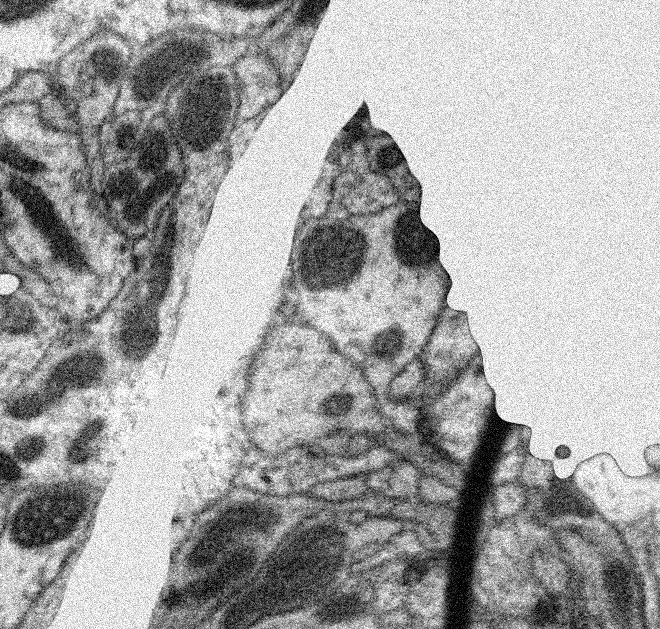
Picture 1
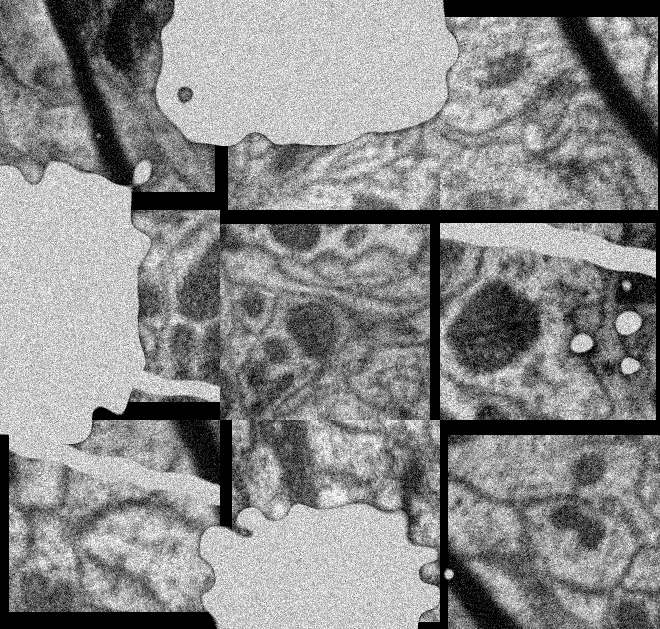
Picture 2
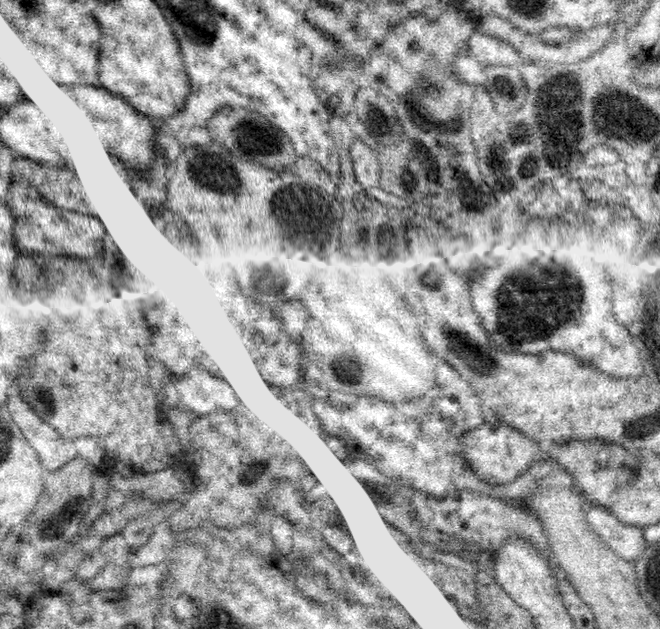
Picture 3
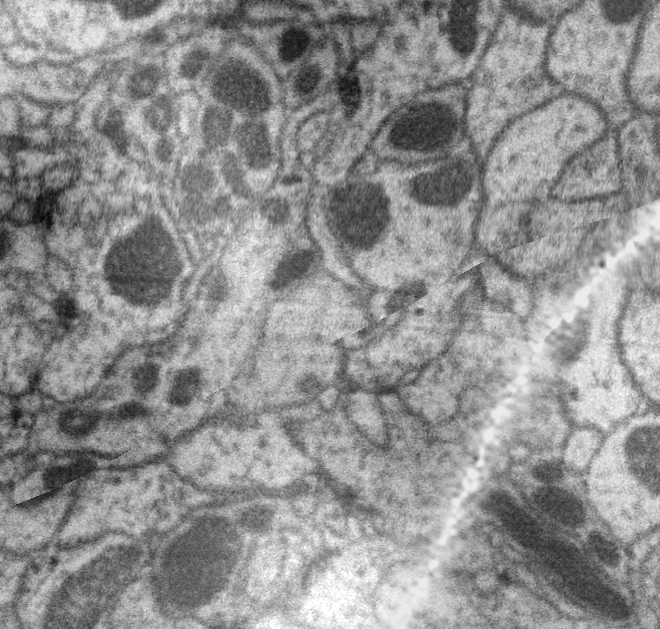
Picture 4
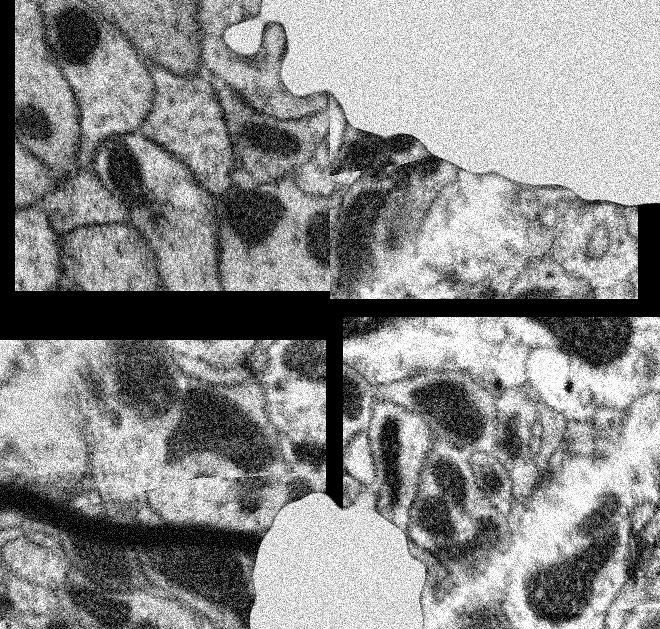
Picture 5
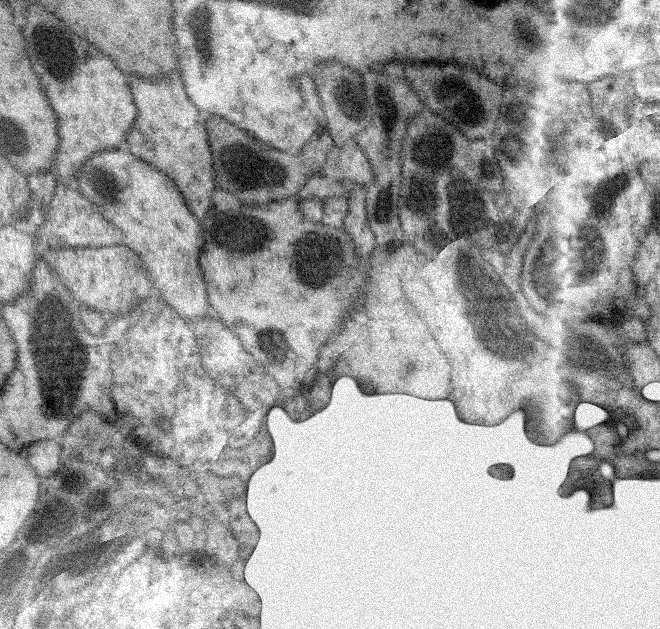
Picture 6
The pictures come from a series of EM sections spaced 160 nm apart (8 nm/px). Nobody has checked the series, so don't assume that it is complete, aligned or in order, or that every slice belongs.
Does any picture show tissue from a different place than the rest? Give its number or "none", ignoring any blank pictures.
none

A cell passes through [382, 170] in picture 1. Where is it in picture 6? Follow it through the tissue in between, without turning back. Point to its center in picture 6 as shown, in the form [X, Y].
[260, 175]

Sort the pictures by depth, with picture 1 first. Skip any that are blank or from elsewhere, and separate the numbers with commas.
1, 5, 6, 4, 2, 3

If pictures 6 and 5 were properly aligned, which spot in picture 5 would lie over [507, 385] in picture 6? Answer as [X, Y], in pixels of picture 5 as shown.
[139, 433]

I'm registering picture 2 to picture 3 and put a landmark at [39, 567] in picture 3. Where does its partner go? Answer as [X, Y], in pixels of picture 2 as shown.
[275, 162]

